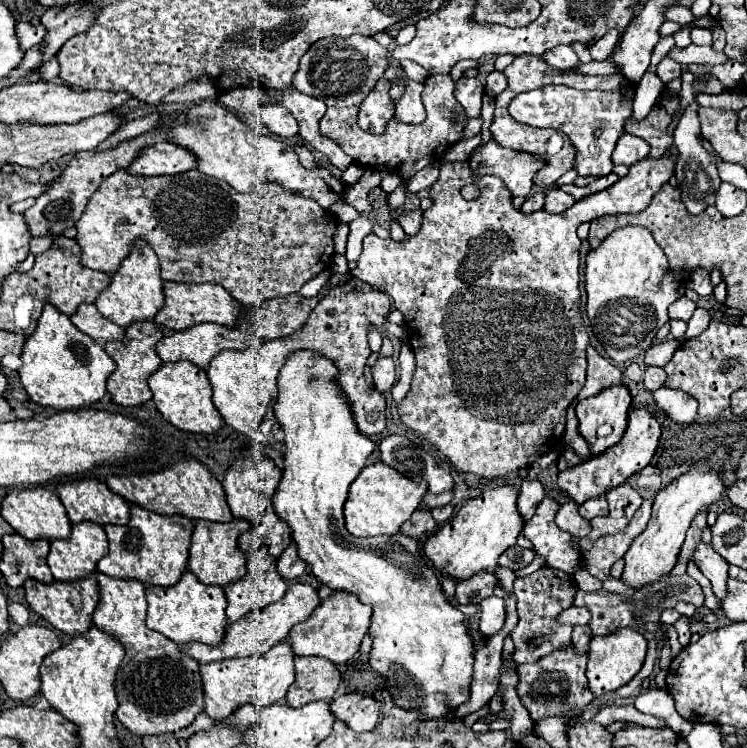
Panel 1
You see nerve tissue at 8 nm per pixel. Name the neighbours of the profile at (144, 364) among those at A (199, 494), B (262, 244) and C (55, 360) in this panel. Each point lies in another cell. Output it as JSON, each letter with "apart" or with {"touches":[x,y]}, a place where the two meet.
{"A":"apart","B":"apart","C":{"touches":[113,361]}}

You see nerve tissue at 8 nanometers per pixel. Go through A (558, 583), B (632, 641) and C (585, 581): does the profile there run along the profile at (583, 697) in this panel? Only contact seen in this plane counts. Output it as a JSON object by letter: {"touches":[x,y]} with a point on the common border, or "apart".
{"A":{"touches":[545,655]},"B":{"touches":[587,678]},"C":"apart"}

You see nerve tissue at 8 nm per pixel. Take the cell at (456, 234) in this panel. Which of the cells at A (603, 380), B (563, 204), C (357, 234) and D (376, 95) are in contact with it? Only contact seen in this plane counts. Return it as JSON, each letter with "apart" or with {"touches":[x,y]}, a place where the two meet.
{"A":{"touches":[586,371]},"B":{"touches":[558,213]},"C":{"touches":[361,245]},"D":"apart"}

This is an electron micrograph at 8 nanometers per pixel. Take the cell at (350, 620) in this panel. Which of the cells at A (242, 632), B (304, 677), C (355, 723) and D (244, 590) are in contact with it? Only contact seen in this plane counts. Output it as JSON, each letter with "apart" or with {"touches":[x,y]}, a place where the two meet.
{"A":{"touches":[303,620]},"B":{"touches":[318,656]},"C":"apart","D":"apart"}

